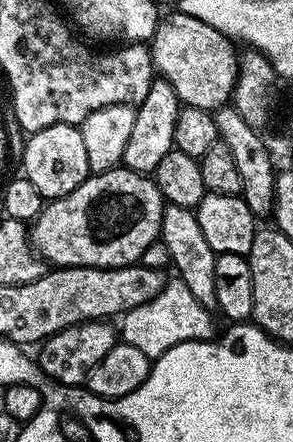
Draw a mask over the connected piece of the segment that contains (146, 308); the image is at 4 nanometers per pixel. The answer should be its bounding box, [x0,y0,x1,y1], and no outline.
[119,278,213,360]

